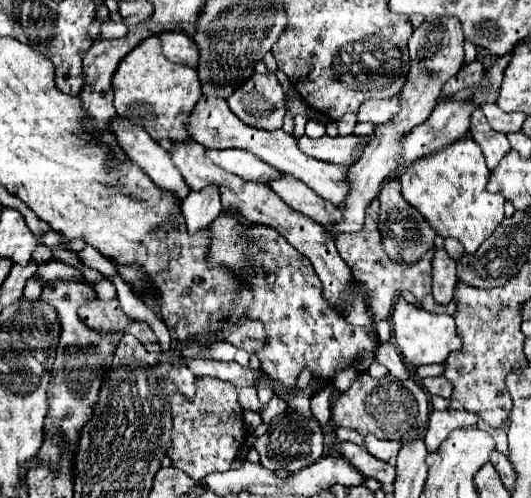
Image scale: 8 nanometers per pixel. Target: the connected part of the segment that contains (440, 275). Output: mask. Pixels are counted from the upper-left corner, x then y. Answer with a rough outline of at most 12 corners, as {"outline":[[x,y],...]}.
{"outline":[[435,248],[433,298],[449,304],[457,282],[457,264],[445,248]]}

